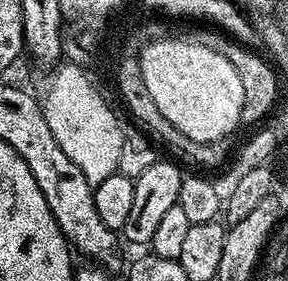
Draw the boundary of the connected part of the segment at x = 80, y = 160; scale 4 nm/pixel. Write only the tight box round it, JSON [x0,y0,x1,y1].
[41,62,124,186]

